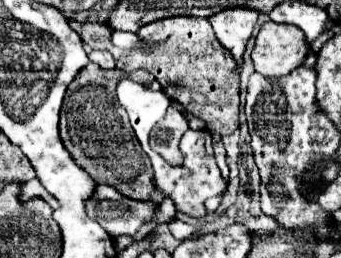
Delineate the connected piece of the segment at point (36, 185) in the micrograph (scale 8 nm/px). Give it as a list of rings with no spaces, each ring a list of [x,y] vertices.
[[[31,179],[27,183],[21,184],[21,200],[23,202],[33,199],[33,197],[41,197],[52,207],[53,210],[59,208],[58,201],[45,189],[37,179]]]

